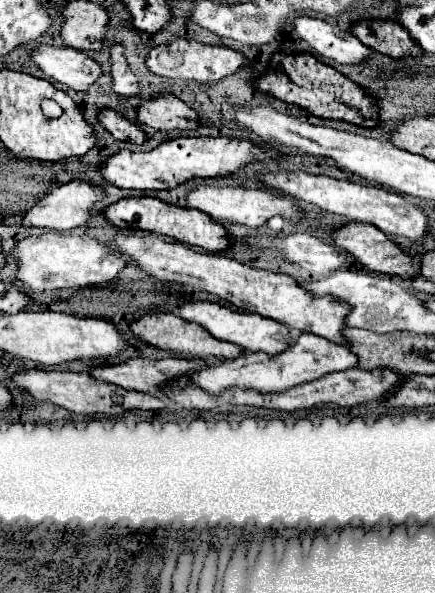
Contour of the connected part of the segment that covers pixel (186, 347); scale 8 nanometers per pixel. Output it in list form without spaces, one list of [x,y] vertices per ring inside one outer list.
[[[145,314],[139,320],[131,322],[129,328],[131,328],[131,334],[135,338],[143,340],[145,344],[155,346],[155,348],[163,348],[163,350],[179,350],[177,354],[183,354],[183,356],[215,356],[215,358],[237,358],[237,356],[241,356],[239,346],[219,342],[211,334],[207,334],[207,330],[203,330],[199,324],[183,322],[175,314]]]

